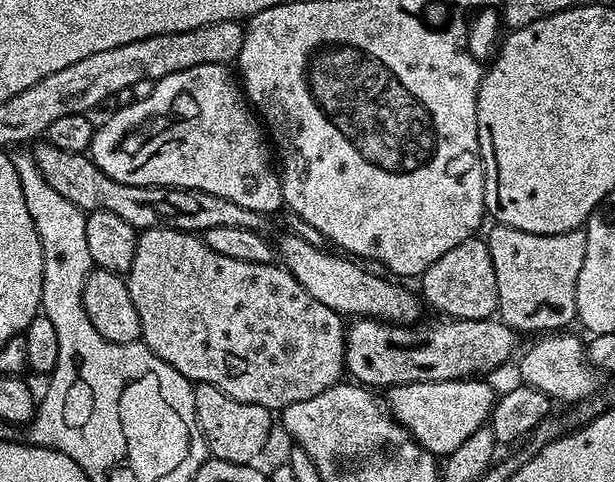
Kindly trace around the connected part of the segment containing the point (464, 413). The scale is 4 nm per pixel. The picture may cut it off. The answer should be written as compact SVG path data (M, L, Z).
M470 377L467 379L452 379L451 381L435 381L434 383L404 383L398 387L388 388L387 406L390 415L397 420L401 426L406 427L410 437L425 451L438 457L448 457L475 433L475 429L486 426L490 422L493 412L495 392L489 383L484 383L484 378Z

